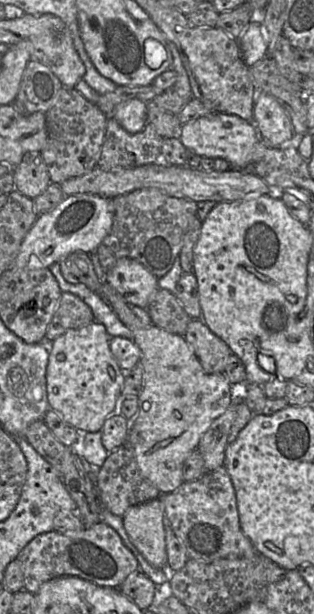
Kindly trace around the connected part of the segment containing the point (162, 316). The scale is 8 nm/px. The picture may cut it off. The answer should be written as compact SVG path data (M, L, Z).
M159 289L152 296L146 310L155 326L180 336L184 336L192 320L174 293L165 289Z

